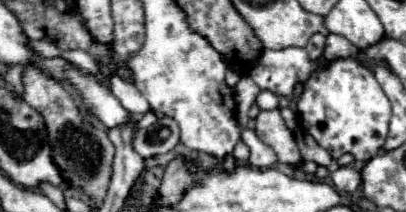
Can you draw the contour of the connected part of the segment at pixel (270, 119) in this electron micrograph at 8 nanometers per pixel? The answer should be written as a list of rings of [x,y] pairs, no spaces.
[[[278,109],[260,111],[260,115],[256,117],[256,135],[260,137],[260,141],[264,141],[276,151],[280,163],[298,165],[302,161],[296,139],[292,137],[292,131],[284,125]]]

